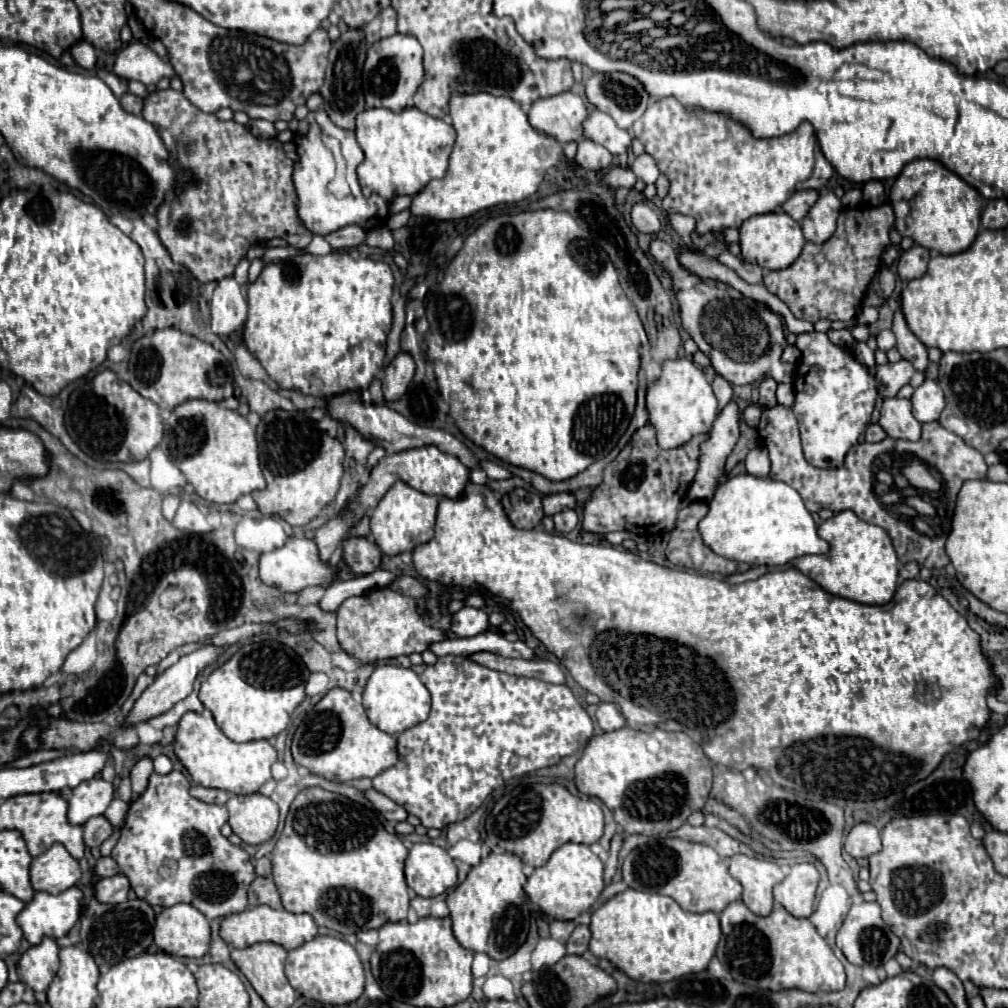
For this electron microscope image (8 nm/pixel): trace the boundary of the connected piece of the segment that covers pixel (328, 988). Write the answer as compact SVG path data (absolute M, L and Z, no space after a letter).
M316 936L312 942L290 950L286 958L286 978L296 992L320 1004L350 1004L364 992L364 968L356 950L348 942L332 936Z

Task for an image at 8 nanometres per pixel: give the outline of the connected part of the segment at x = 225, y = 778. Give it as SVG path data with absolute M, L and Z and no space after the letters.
M208 710L200 714L184 714L184 718L180 718L174 738L174 754L196 784L220 788L230 794L258 792L258 788L272 778L270 766L276 762L276 750L268 744L268 740L252 740L246 744L232 742L216 726Z

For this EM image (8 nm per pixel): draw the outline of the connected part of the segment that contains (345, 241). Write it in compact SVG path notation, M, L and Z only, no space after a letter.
M344 226L326 236L332 248L354 248L366 240L366 232L360 226Z

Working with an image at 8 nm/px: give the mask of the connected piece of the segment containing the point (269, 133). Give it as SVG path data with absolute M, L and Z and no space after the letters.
M250 120L248 126L250 126L252 134L256 134L258 138L276 138L276 134L278 134L274 124L268 120Z

